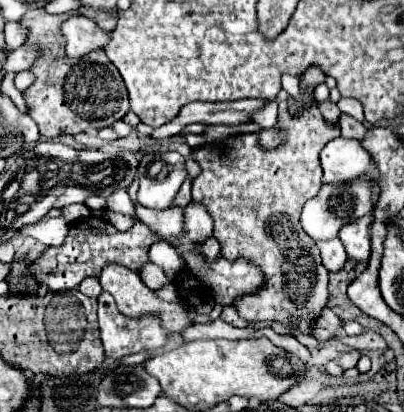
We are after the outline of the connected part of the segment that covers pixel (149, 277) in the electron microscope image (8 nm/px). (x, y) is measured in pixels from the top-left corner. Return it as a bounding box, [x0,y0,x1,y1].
[140,262,168,288]

